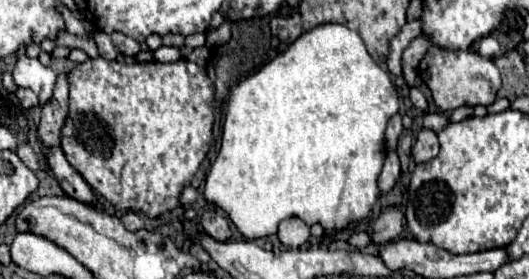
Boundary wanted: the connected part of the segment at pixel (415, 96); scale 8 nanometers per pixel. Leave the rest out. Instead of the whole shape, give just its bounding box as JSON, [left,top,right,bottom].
[410,87,428,113]

